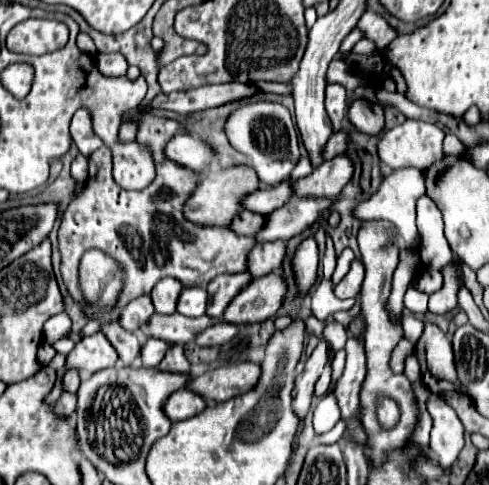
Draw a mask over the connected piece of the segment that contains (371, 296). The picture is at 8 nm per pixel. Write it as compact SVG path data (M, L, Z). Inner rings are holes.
M362 221L360 231L358 231L358 247L362 253L364 267L366 267L366 279L362 285L362 293L358 297L360 307L362 307L362 315L366 317L364 341L366 341L366 357L368 357L368 375L366 375L364 387L360 391L360 405L364 407L362 425L366 427L366 433L370 437L370 457L374 459L376 465L380 465L386 451L392 451L394 447L406 445L410 431L414 429L418 409L414 407L414 399L410 395L410 381L404 375L394 375L388 367L390 353L398 345L398 341L402 339L402 327L390 323L386 309L384 309L386 295L390 295L390 279L392 279L392 273L398 265L398 251L400 251L398 231L388 221ZM382 397L394 399L400 407L400 419L392 429L384 429L376 417L376 405L378 405L378 399L382 399Z

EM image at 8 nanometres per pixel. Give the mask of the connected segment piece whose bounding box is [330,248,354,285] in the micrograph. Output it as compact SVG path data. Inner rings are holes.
M345 248L340 255L337 257L336 269L332 273L332 285L338 285L342 281L342 277L346 275L346 271L350 269L350 261L354 259L354 251L350 248Z

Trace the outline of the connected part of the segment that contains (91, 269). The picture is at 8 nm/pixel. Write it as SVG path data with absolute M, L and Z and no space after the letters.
M90 249L82 255L80 259L80 269L78 269L78 285L80 285L80 291L84 295L84 305L82 305L82 313L88 317L88 319L94 319L94 321L100 321L102 325L102 333L106 335L106 339L114 345L118 357L124 361L124 365L132 365L138 357L138 351L140 351L140 341L136 337L136 333L132 331L126 331L118 319L120 319L120 311L116 309L116 303L120 299L120 291L124 287L124 269L122 265L106 255L104 251L100 249Z

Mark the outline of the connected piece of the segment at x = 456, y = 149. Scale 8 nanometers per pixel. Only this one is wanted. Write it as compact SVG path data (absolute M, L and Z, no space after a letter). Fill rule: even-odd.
M446 135L446 137L444 137L444 153L448 153L448 155L458 155L458 157L464 155L462 143L458 143L458 137L456 137L456 135Z

